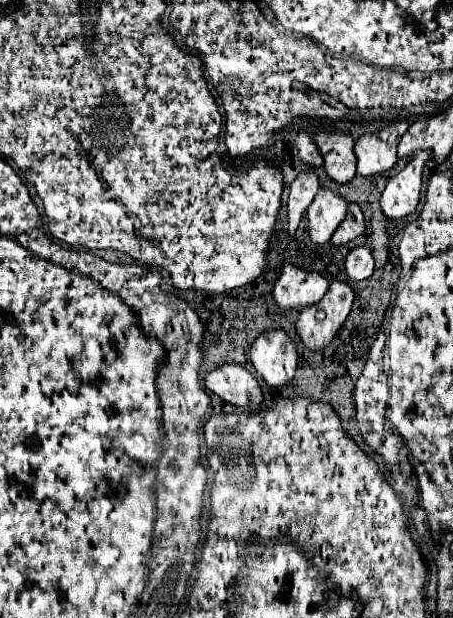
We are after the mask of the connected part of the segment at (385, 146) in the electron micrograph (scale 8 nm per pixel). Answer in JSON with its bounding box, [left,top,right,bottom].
[355,121,407,177]

